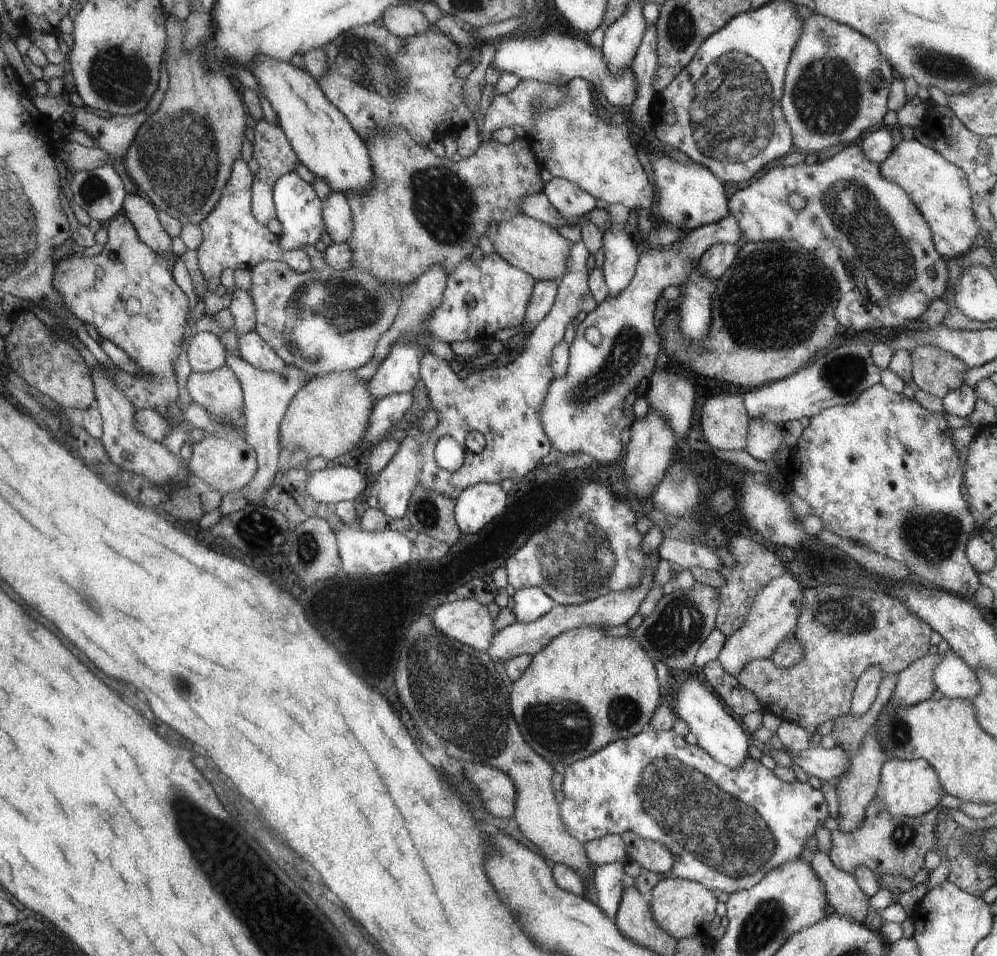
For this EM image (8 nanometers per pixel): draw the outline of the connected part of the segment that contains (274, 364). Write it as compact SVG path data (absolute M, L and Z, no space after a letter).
M255 330L239 335L238 354L258 370L284 374L285 360Z

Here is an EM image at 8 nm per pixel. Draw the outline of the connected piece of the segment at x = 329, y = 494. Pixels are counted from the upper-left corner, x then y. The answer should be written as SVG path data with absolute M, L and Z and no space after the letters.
M344 465L312 471L306 492L316 502L334 506L340 501L354 501L367 488L367 475Z

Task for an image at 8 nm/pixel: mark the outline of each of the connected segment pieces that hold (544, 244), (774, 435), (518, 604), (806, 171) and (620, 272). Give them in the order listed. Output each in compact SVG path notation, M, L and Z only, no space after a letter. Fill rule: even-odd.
M518 214L510 220L502 220L497 226L496 234L490 238L494 253L500 254L506 262L525 270L538 281L562 280L566 274L566 266L569 265L572 242L563 237L555 227L524 214Z
M752 420L749 425L746 451L752 458L773 463L776 453L784 446L778 425L766 420Z
M524 587L515 592L513 596L515 606L512 612L516 620L522 624L530 624L544 616L557 605L540 587Z
M860 143L846 145L844 150L824 162L778 165L770 169L729 199L729 211L738 220L742 236L748 241L798 242L830 266L841 291L836 312L838 322L858 332L887 327L907 328L922 318L930 304L946 292L949 284L949 267L933 242L929 223L904 188L886 179L878 162L873 162L862 152ZM792 192L798 192L808 200L804 210L792 213L788 202Z
M611 226L604 234L603 273L610 298L616 298L630 284L639 261L638 245L623 226Z

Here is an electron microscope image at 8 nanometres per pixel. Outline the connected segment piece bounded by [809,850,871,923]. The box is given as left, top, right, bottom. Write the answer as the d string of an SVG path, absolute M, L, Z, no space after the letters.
M817 850L809 859L818 878L825 883L826 898L834 912L848 916L854 922L864 923L871 896L864 894L856 877L836 868L828 852Z

